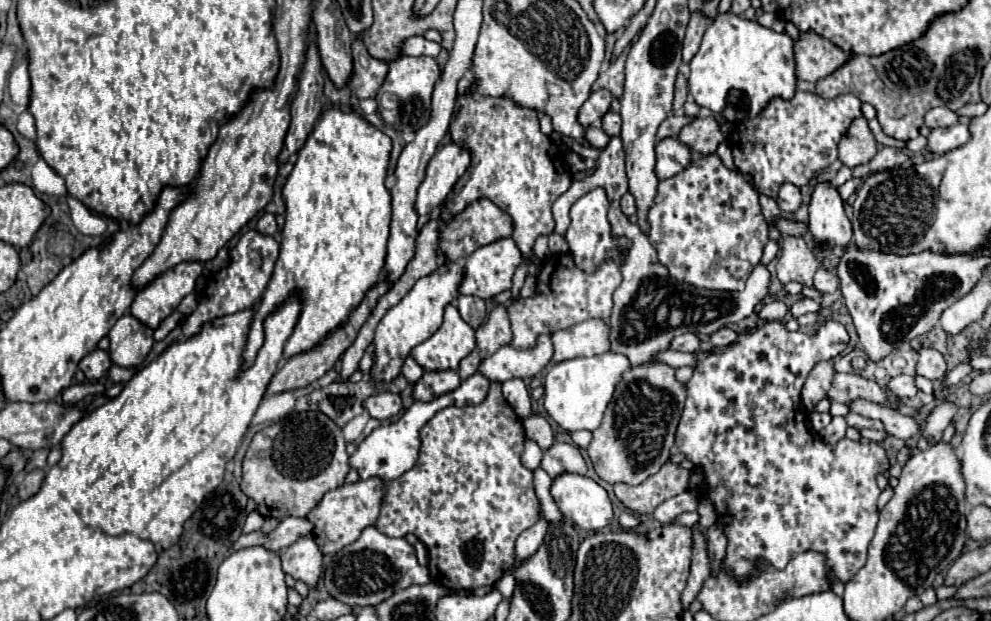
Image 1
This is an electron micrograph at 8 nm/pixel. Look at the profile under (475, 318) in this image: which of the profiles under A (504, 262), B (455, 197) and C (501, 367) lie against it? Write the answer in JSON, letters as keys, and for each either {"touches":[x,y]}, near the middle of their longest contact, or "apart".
{"A":{"touches":[475,296]},"B":"apart","C":"apart"}

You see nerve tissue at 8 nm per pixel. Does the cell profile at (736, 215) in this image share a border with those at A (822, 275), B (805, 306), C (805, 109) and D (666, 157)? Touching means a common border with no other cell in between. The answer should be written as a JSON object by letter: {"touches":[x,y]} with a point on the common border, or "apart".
{"A":"apart","B":"apart","C":{"touches":[755,188]},"D":{"touches":[679,171]}}

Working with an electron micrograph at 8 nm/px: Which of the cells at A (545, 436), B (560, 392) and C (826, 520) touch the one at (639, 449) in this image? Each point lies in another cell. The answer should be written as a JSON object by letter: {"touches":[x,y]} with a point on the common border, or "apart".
{"A":"apart","B":{"touches":[611,398]},"C":{"touches":[679,419]}}

